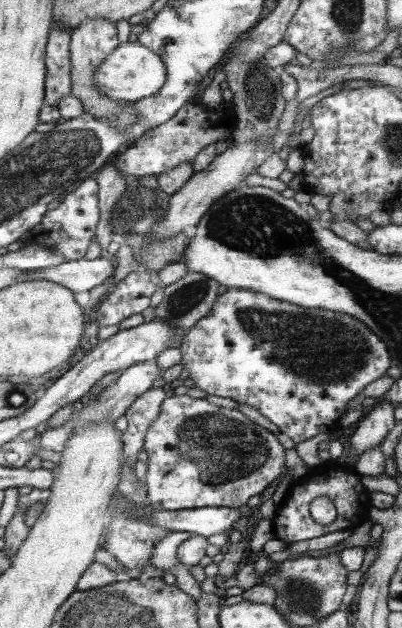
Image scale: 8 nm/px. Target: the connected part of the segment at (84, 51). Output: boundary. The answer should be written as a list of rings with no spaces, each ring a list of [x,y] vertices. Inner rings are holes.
[[[98,17],[95,20],[84,21],[79,28],[73,29],[70,57],[71,78],[74,83],[72,84],[71,94],[78,96],[82,100],[84,113],[88,112],[96,116],[96,118],[108,120],[110,126],[116,128],[116,130],[124,130],[124,128],[130,128],[132,124],[140,121],[140,117],[136,113],[136,105],[128,103],[128,101],[114,101],[106,93],[100,93],[99,86],[96,85],[94,79],[96,72],[99,71],[100,64],[104,63],[104,60],[119,44],[116,23],[108,19]]]

